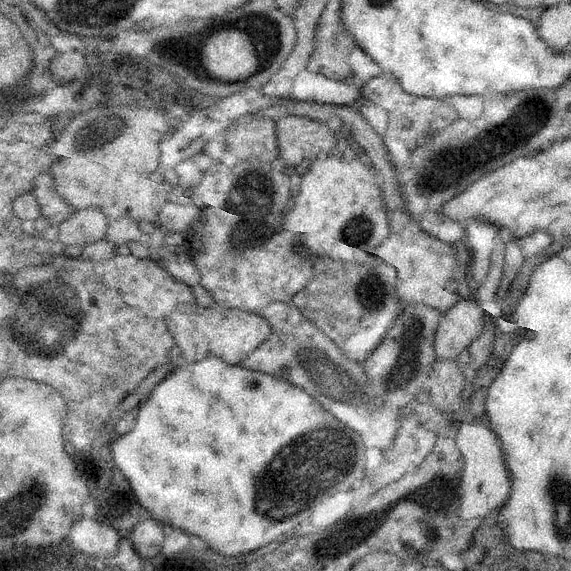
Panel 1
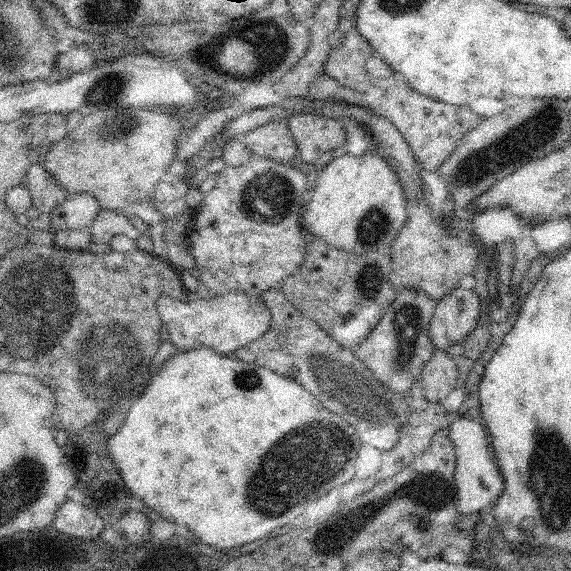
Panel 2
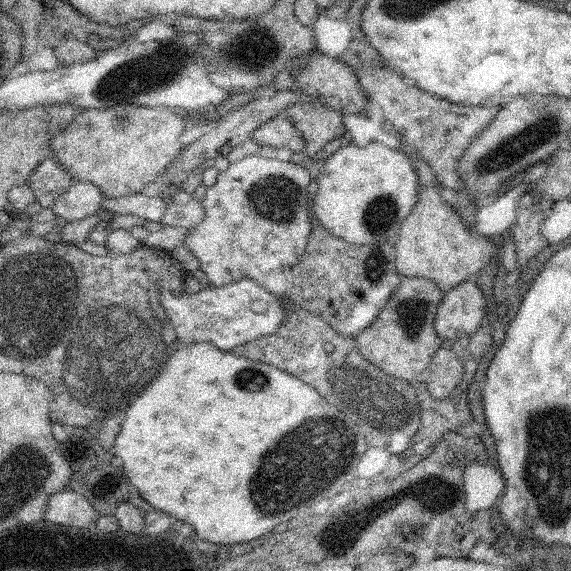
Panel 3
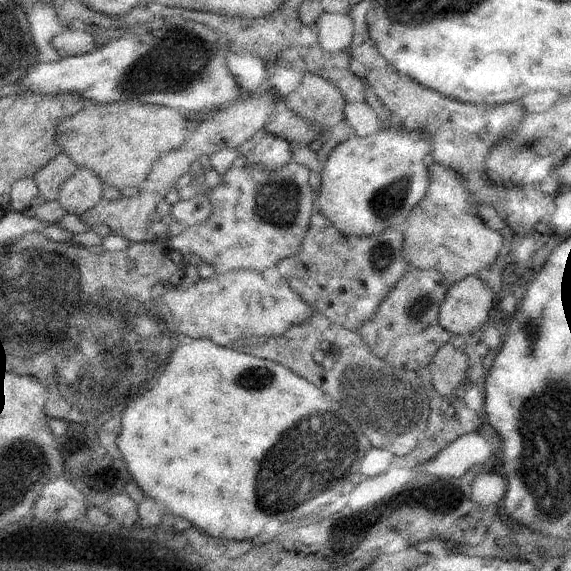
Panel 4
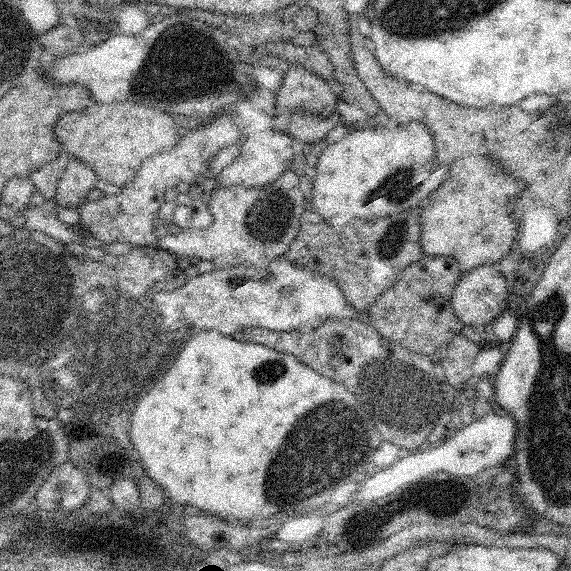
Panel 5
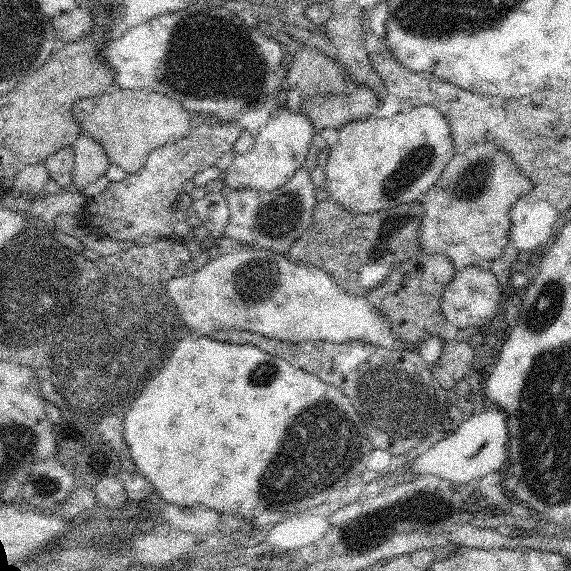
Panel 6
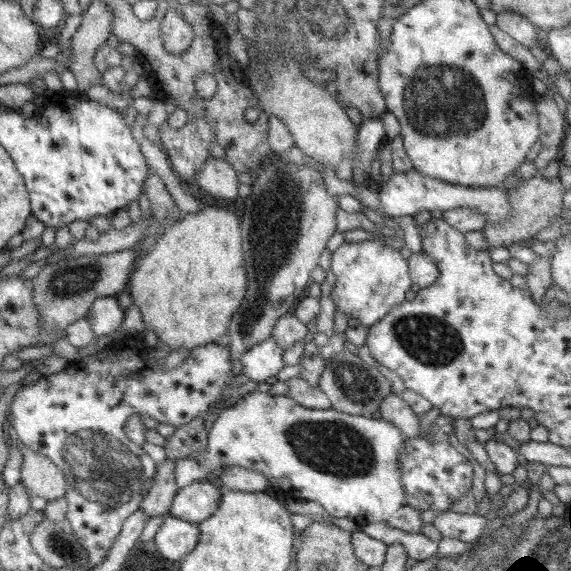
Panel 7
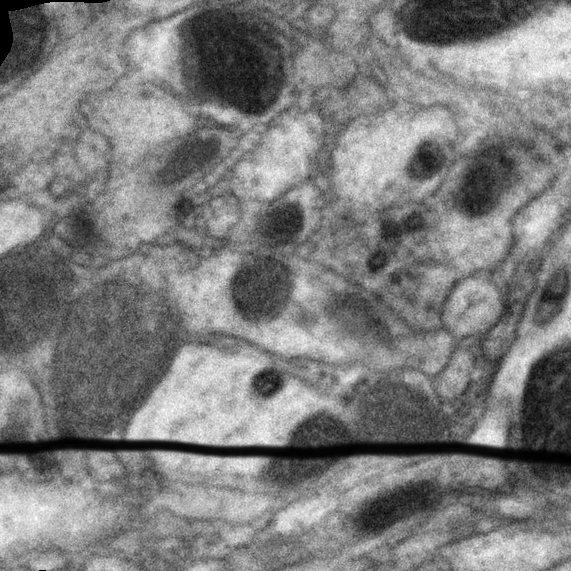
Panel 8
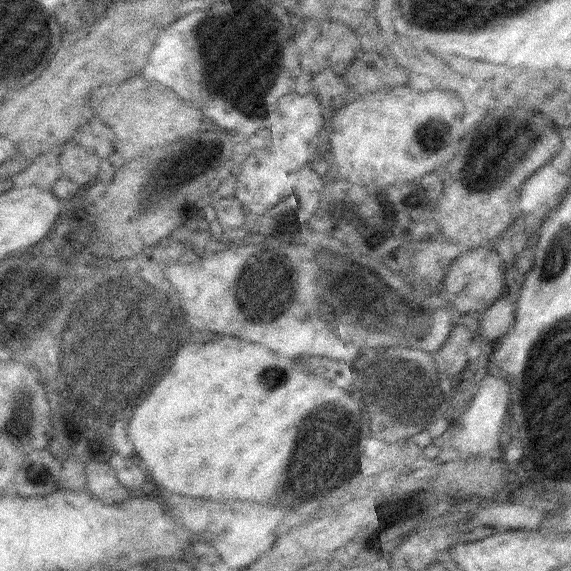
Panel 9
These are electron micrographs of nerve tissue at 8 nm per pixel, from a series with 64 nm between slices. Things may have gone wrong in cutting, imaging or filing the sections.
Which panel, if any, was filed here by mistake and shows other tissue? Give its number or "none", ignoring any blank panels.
7

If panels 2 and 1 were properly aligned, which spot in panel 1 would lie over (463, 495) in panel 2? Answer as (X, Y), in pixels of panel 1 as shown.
(473, 499)

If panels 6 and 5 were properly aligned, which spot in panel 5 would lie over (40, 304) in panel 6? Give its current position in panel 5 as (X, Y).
(31, 310)

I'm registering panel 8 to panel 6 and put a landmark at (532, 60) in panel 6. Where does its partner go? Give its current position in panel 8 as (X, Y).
(532, 64)

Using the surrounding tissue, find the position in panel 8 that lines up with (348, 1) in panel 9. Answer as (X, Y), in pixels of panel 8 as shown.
(351, 15)

